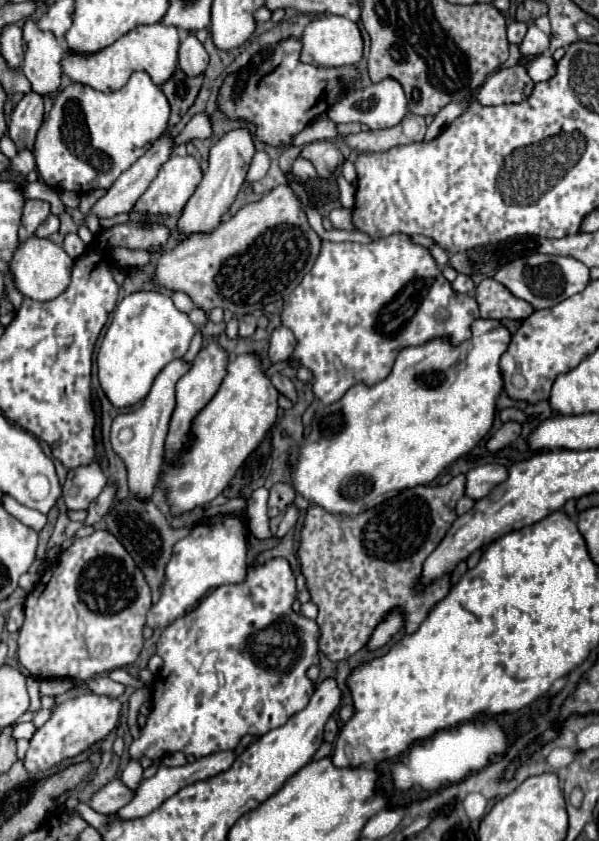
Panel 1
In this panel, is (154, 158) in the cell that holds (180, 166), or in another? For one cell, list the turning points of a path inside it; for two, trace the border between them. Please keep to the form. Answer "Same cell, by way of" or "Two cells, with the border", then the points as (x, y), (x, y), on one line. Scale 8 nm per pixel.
Two cells, with the border (132, 210), (137, 199), (145, 193), (153, 179), (157, 176), (163, 163), (166, 163), (173, 154)

